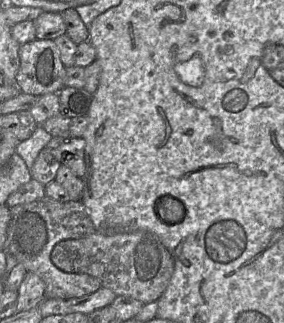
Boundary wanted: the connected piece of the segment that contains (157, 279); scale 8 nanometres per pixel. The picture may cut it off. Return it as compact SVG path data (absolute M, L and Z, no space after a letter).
M95 231L80 239L63 240L53 248L51 261L63 272L88 274L116 296L128 296L143 304L160 298L174 270L174 260L169 251L157 237L144 231L115 235Z

